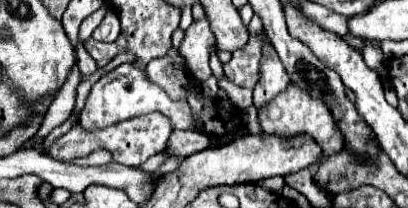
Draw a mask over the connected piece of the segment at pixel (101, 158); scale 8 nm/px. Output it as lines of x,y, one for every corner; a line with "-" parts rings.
98,149
88,157
74,160
74,164
80,164
80,166
100,166
109,164
110,162
112,162
112,155
105,149

